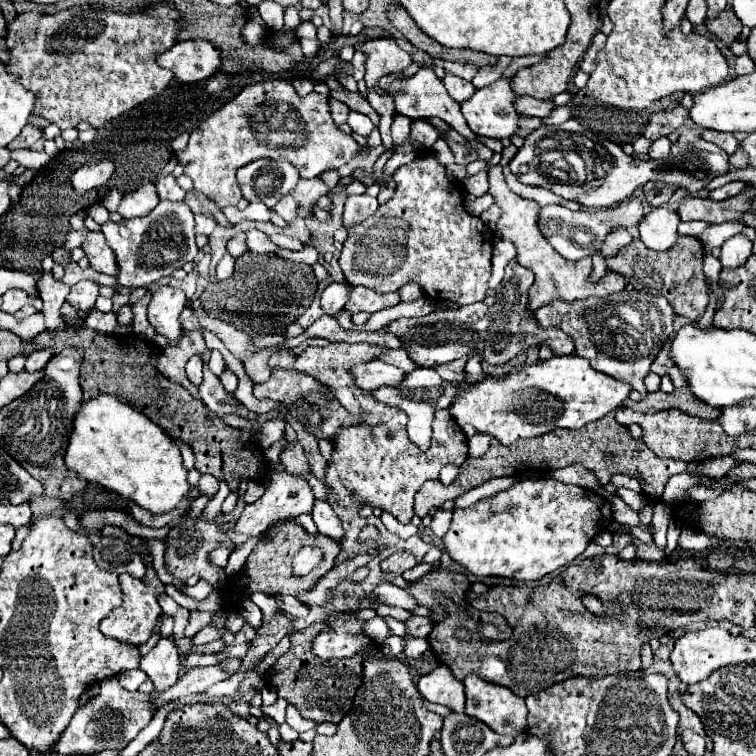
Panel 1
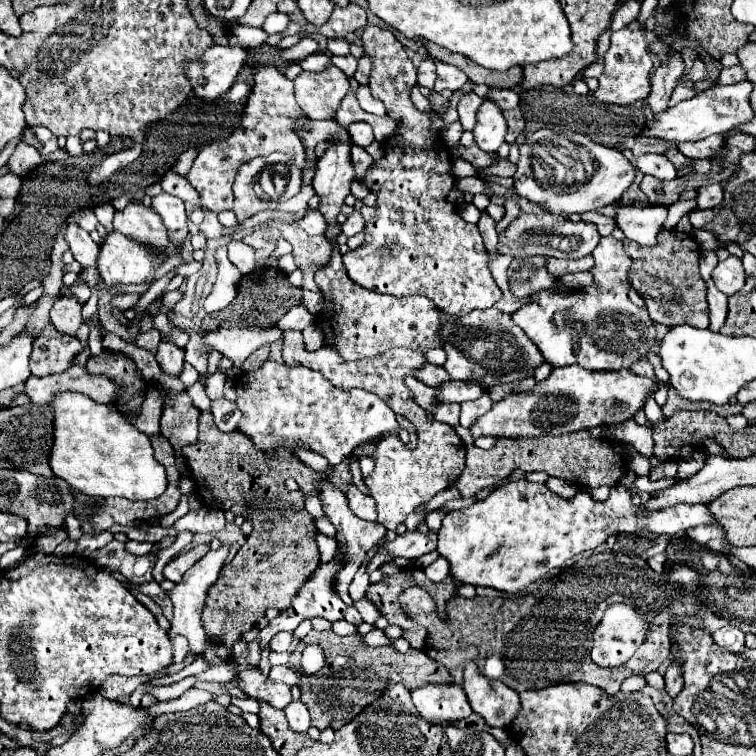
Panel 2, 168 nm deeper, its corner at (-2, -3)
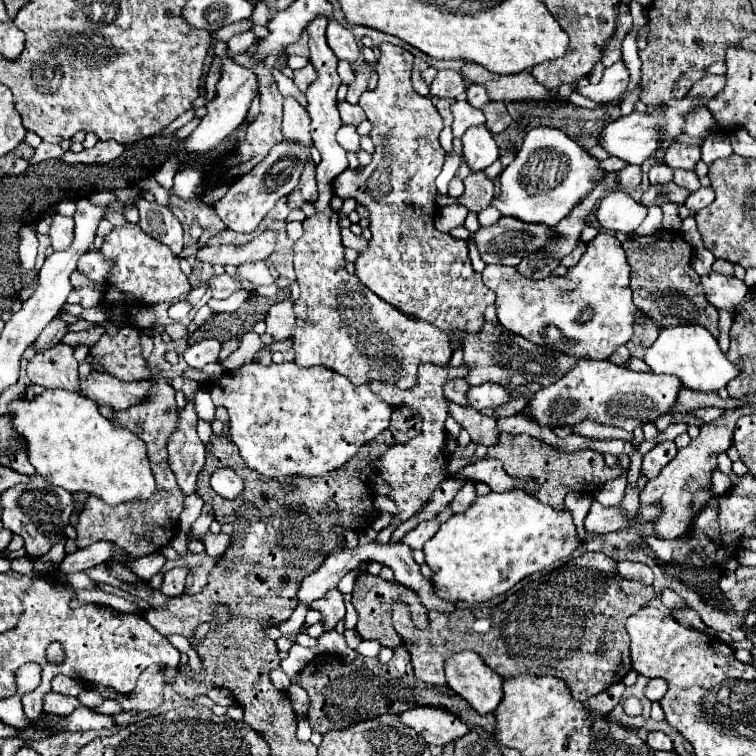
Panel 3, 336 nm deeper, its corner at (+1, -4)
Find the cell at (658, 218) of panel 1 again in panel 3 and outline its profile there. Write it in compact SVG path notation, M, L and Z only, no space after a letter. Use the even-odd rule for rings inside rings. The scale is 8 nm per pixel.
M609 192L601 200L601 206L597 210L597 220L601 228L625 234L633 232L643 222L645 216L647 208L623 192Z

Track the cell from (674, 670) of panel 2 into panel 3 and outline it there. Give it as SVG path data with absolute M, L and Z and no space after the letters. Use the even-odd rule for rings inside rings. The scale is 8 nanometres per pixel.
M653 678L653 680L649 680L647 686L645 686L645 690L643 690L645 698L651 700L651 702L661 700L665 692L667 692L667 684L665 684L665 680L661 680L661 678Z

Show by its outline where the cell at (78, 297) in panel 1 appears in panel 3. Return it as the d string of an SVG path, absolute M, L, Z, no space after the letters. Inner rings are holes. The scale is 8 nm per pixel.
M53 318L53 322L49 322L49 326L45 326L45 330L37 336L37 342L33 342L33 348L37 352L53 348L55 344L59 344L59 340L67 334L67 324L59 318Z

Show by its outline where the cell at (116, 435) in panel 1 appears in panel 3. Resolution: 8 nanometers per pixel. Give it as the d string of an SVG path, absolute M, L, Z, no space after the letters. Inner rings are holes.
M43 390L33 400L9 404L11 426L27 442L29 462L49 484L69 492L89 492L105 504L121 504L155 494L145 444L125 428L113 426L97 410L97 404L67 390Z

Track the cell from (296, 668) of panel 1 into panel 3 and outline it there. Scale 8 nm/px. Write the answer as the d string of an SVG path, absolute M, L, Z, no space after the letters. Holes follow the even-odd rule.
M397 646L393 650L393 658L387 664L381 664L377 658L357 656L353 664L343 664L339 658L319 658L305 666L299 674L299 686L309 694L311 708L307 720L315 732L341 730L361 720L377 718L381 714L403 714L413 706L437 706L441 710L449 710L457 714L469 728L481 726L489 734L495 732L495 714L479 714L473 710L459 694L455 694L447 684L445 686L429 686L415 678L411 666L411 654L405 646Z

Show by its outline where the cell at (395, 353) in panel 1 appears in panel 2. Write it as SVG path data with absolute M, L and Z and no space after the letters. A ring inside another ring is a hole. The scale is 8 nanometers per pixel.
M426 363L422 369L418 369L416 371L416 375L414 375L416 379L420 379L422 383L426 383L426 385L430 385L430 387L434 387L436 383L444 383L444 381L448 381L450 377L448 377L448 373L444 371L444 369L440 369L440 367L436 367L436 365L430 365L430 363Z

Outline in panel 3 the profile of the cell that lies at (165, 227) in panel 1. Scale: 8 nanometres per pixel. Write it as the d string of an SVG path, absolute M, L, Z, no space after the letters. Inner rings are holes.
M89 250L85 256L77 260L77 270L85 274L93 282L105 282L111 270L111 264L103 260L99 250Z

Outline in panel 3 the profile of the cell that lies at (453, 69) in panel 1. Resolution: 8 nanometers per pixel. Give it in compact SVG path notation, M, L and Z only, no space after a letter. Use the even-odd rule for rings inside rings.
M439 70L429 86L429 94L437 98L457 98L461 92L465 92L465 80L457 70Z

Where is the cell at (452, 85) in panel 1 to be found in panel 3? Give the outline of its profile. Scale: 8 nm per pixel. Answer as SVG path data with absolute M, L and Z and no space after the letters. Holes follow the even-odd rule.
M465 100L455 102L455 104L451 106L451 112L453 112L453 118L455 118L455 120L453 120L453 126L451 126L455 138L461 138L467 128L479 126L479 124L485 122L483 112L477 110L477 108L473 108L473 106L471 106L469 102L465 102Z

